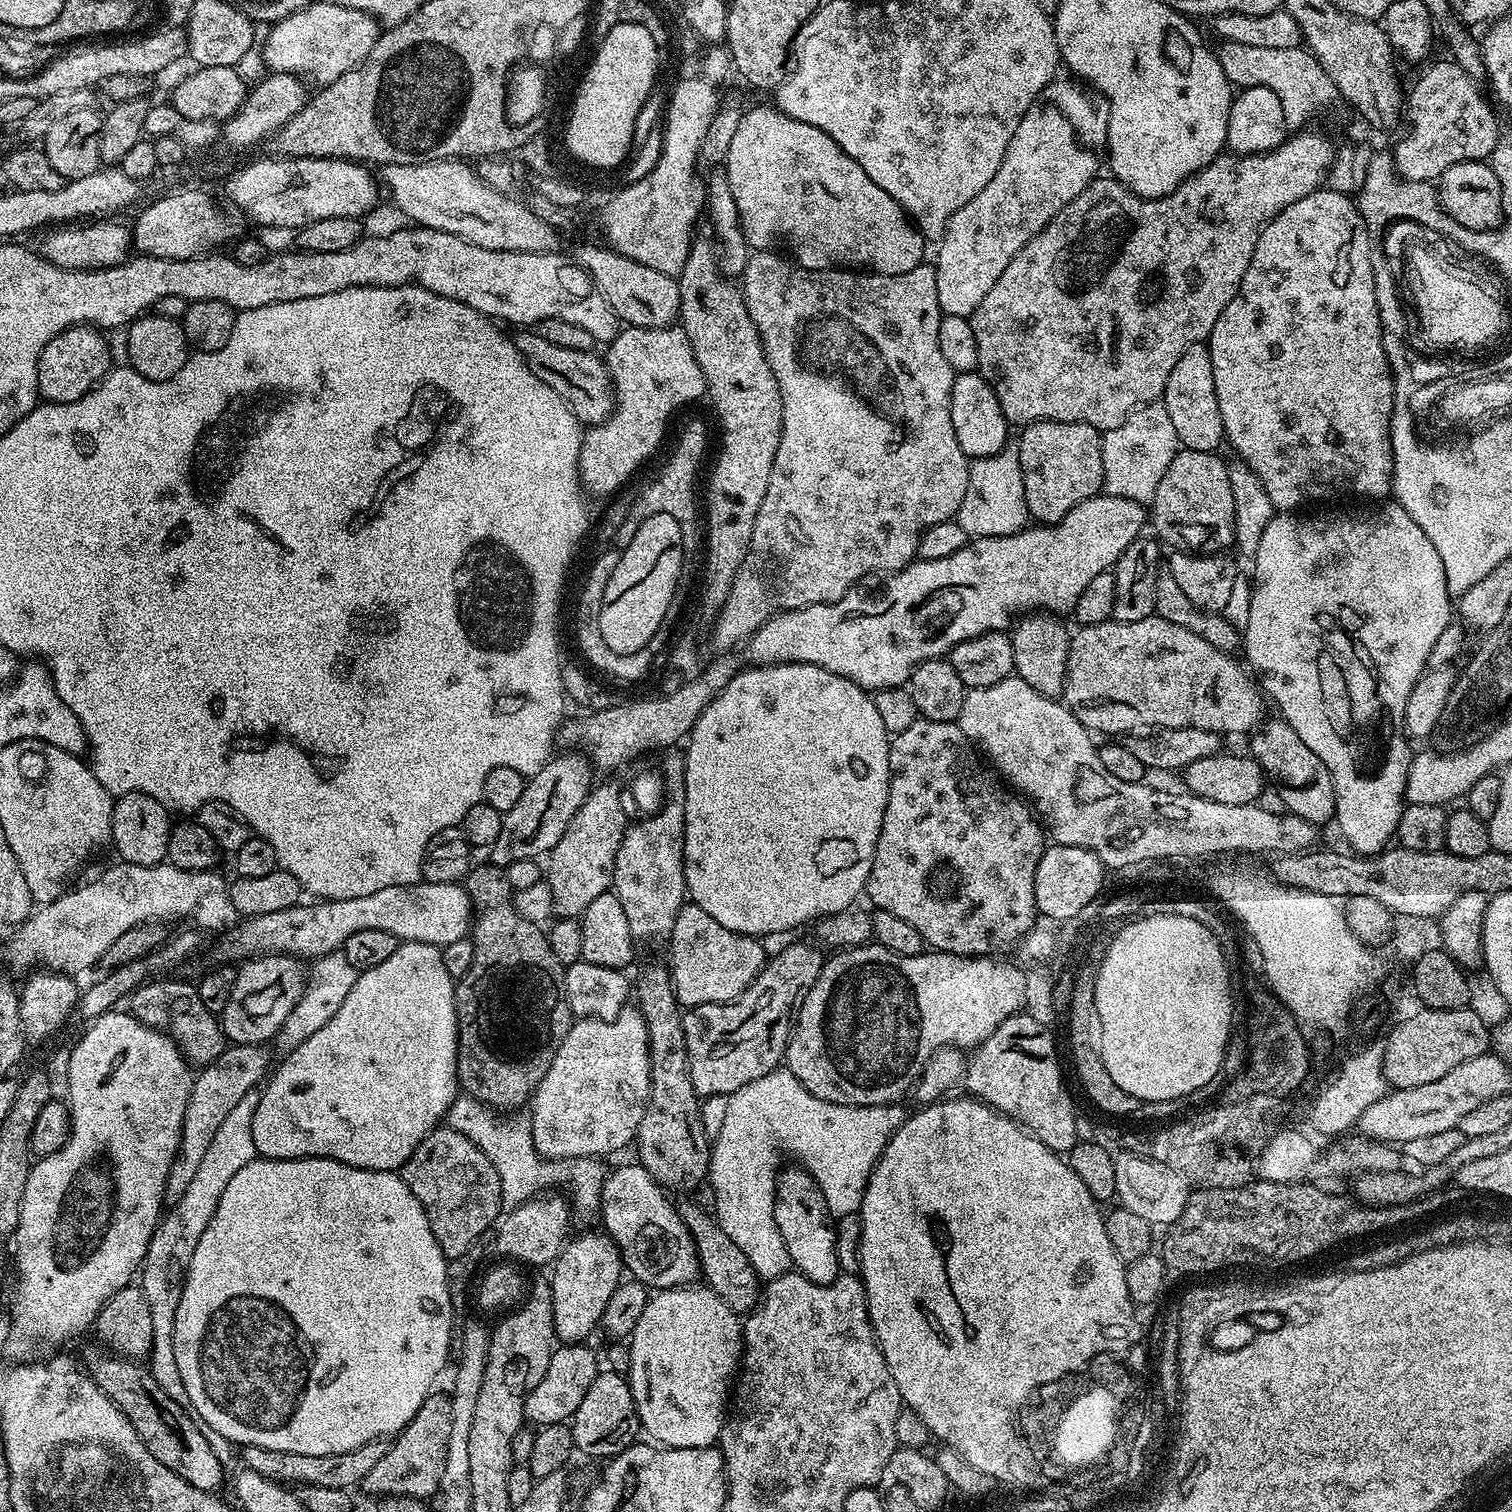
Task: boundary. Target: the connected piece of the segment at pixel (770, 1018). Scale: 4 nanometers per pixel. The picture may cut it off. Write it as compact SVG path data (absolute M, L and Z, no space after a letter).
M812 944L786 945L731 1004L703 1004L683 1013L688 1069L697 1096L727 1098L746 1082L754 1082L754 1078L781 1067L794 1017L824 968L825 953Z

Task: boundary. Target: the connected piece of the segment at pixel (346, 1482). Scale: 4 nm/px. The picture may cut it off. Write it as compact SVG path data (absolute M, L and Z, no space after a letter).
M381 1438L371 1440L354 1450L346 1450L346 1454L290 1454L282 1450L266 1450L258 1446L247 1446L243 1449L244 1464L270 1479L276 1486L326 1486L333 1490L352 1490L356 1484L363 1485L366 1474L374 1470L376 1463L386 1455L389 1441Z

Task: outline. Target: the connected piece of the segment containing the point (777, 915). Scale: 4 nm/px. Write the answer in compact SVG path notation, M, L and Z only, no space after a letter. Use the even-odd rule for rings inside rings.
M765 664L763 666L748 666L737 672L736 677L719 692L706 706L706 710L696 719L696 725L692 727L690 735L687 737L686 751L684 752L684 765L686 766L686 822L684 823L684 886L691 903L702 906L714 922L722 922L726 930L734 930L738 934L765 938L772 936L775 932L788 932L791 928L800 928L803 924L811 925L817 920L823 920L825 916L833 916L839 912L849 911L852 904L865 891L868 875L874 862L874 850L878 846L878 834L882 830L882 818L886 814L886 802L888 801L888 746L890 737L886 726L882 726L882 718L878 715L878 710L874 710L872 696L865 689L860 688L854 682L842 678L838 674L830 674L830 670L822 670L817 664Z

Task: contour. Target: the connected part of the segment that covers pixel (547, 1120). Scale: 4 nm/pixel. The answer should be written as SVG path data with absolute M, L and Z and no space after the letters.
M628 1006L613 1020L577 1019L570 1026L546 1078L536 1087L530 1101L532 1137L536 1153L545 1160L559 1162L577 1158L605 1158L631 1145L650 1094L650 1058L648 1024L642 1013Z

